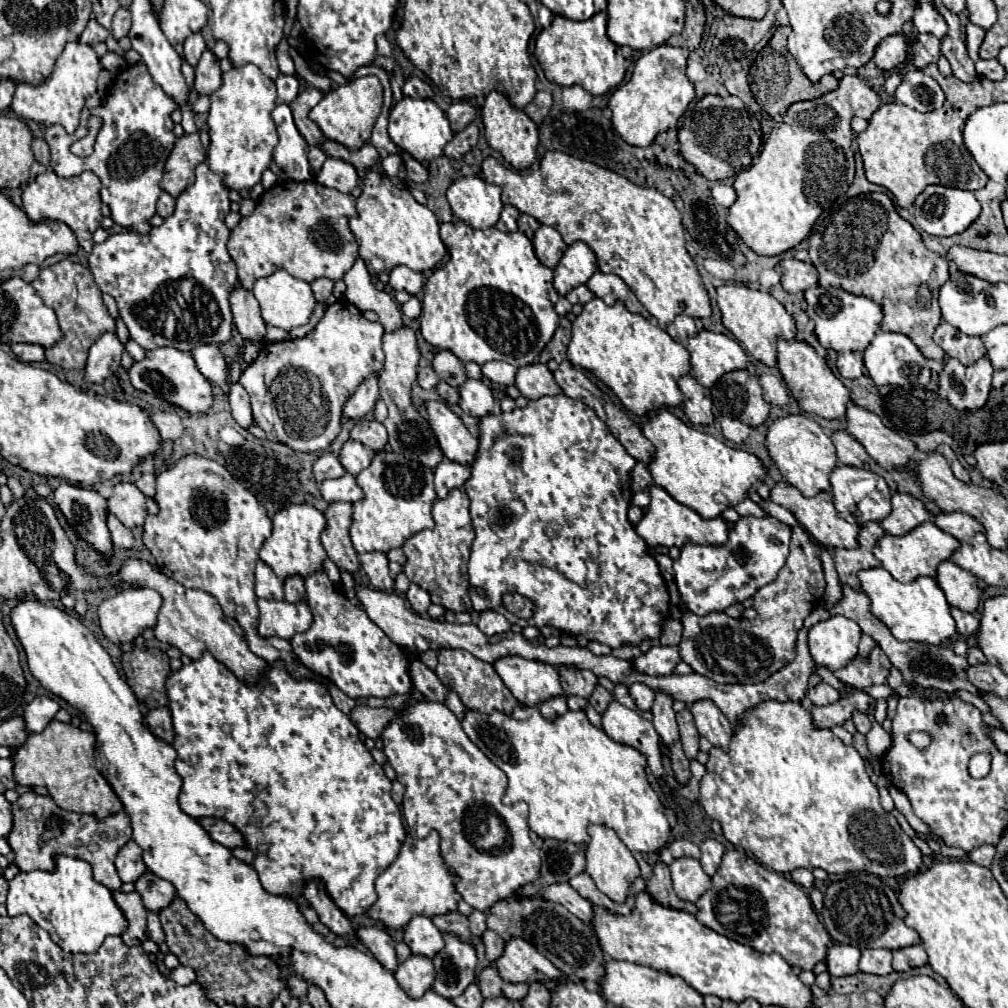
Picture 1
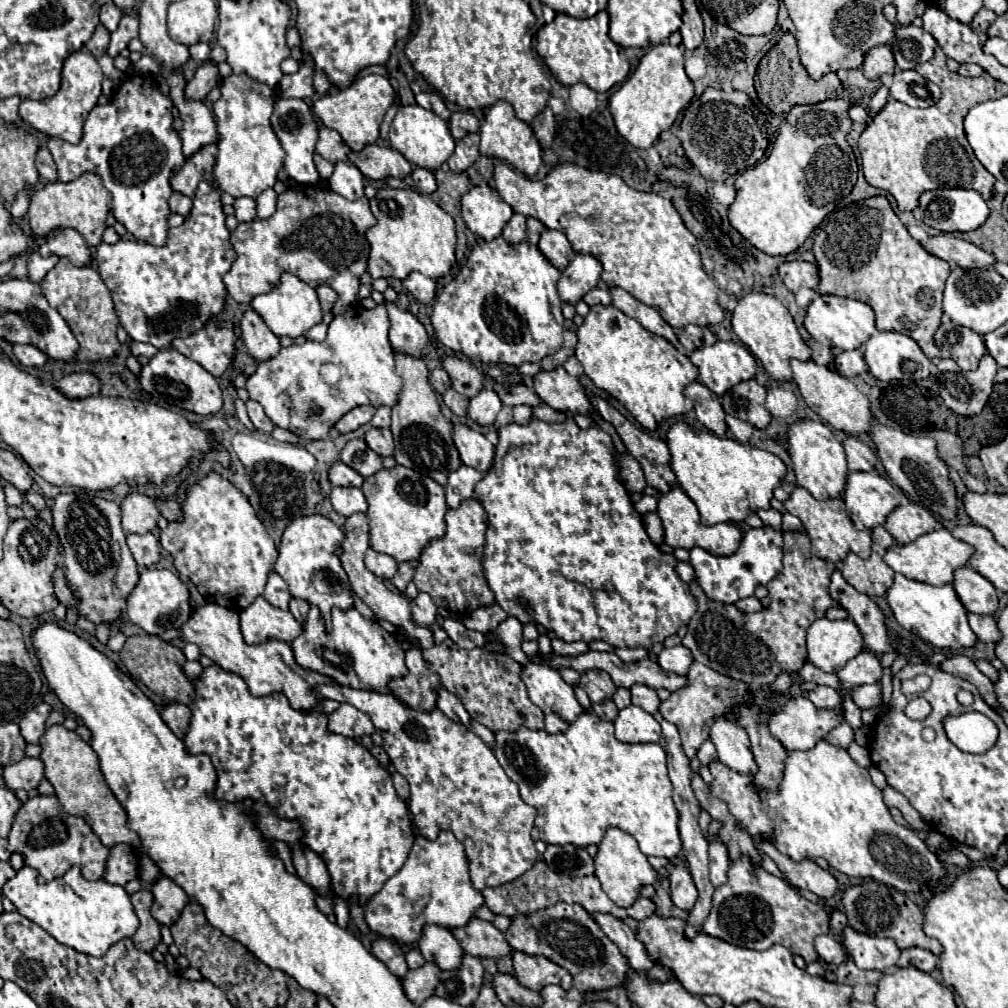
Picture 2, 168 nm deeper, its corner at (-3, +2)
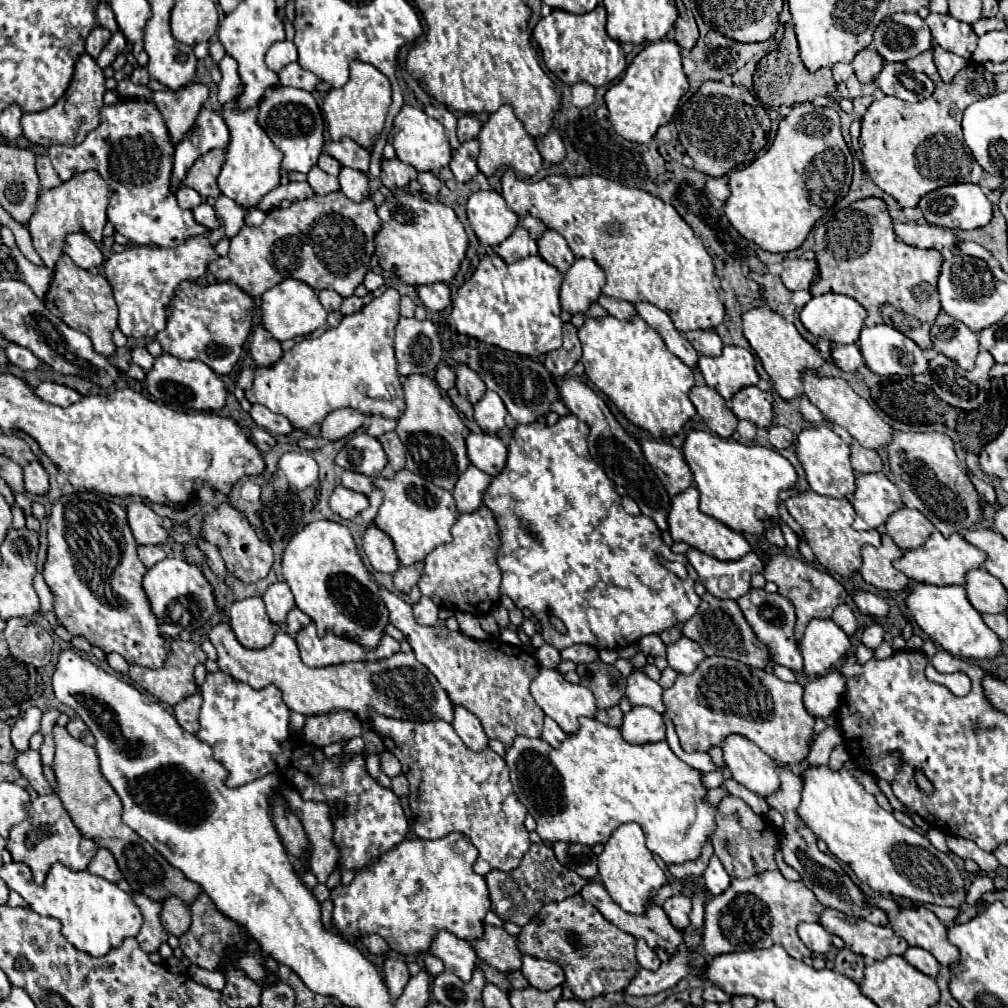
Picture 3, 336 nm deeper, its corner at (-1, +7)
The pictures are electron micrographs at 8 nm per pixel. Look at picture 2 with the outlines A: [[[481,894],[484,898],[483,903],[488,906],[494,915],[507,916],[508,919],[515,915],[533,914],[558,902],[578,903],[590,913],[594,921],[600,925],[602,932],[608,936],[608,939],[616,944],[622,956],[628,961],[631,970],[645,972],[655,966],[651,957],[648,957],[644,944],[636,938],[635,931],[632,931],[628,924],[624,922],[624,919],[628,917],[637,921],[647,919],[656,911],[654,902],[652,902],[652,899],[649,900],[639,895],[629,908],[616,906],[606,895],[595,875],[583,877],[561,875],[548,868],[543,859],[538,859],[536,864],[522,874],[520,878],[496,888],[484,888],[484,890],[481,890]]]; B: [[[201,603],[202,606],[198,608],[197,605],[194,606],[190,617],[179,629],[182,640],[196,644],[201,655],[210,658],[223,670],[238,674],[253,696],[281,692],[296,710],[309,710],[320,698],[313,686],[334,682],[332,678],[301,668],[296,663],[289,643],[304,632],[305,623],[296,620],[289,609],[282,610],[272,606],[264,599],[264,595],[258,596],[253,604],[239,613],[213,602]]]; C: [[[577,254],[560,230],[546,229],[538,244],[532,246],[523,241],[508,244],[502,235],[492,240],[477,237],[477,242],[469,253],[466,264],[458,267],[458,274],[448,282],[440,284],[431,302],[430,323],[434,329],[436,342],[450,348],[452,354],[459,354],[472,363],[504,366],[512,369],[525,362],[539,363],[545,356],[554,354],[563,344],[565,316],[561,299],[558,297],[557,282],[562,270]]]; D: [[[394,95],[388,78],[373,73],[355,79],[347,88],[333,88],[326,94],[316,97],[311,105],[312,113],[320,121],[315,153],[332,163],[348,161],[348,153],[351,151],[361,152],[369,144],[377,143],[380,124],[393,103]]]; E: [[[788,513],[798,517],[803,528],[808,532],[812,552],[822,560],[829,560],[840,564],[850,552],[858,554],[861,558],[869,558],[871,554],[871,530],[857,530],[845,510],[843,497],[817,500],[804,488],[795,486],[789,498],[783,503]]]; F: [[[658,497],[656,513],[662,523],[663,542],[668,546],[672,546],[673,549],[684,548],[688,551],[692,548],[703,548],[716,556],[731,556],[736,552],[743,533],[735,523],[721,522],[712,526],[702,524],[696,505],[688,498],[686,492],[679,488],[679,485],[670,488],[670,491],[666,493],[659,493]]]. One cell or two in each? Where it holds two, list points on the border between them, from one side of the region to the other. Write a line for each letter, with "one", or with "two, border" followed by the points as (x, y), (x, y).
A: two, border (589, 912), (602, 911), (623, 919)
B: two, border (239, 613), (241, 636), (248, 643), (259, 643), (268, 639), (280, 639), (288, 643)
C: two, border (537, 244), (539, 251), (555, 267), (561, 270)
D: two, border (320, 123), (333, 129), (350, 151)
E: one
F: one

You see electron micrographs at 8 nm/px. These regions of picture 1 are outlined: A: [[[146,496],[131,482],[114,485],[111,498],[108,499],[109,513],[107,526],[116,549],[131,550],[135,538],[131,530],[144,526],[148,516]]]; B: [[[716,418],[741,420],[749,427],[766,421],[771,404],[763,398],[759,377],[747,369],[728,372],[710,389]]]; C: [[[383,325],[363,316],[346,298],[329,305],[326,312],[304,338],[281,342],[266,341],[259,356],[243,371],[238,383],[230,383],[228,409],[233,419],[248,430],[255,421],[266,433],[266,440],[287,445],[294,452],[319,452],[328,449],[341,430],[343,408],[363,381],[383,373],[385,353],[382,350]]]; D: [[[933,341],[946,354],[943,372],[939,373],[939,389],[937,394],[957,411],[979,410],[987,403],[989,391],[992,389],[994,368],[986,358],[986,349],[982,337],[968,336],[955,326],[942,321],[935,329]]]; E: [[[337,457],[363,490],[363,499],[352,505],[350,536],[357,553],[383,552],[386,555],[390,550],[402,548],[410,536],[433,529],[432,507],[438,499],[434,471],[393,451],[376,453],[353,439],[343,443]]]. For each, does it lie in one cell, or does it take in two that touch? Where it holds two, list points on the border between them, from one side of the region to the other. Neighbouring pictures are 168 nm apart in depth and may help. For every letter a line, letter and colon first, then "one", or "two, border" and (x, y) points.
A: two, border (109, 513), (112, 513), (130, 530)
B: one
C: two, border (237, 383), (248, 395), (254, 420)
D: two, border (946, 357), (954, 357), (962, 365), (969, 365), (979, 357), (985, 357)
E: two, border (376, 453), (370, 463), (355, 476)

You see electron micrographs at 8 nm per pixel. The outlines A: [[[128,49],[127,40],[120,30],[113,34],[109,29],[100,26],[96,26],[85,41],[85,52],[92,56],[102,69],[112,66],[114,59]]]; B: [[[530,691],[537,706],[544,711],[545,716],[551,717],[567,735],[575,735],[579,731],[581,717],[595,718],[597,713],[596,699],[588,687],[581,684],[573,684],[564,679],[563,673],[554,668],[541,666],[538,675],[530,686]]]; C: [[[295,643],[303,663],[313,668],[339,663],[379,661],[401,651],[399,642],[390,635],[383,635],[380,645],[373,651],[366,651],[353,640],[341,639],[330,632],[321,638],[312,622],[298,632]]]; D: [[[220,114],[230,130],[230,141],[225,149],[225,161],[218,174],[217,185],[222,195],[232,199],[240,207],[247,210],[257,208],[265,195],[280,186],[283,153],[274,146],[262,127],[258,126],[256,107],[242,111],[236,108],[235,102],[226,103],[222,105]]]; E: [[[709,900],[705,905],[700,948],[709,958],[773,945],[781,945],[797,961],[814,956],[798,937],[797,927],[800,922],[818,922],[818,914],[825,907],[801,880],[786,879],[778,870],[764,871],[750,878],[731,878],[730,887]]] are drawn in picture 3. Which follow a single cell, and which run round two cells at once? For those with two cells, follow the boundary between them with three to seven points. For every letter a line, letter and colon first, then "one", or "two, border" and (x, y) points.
A: two, border (113, 34), (98, 53), (96, 59)
B: one
C: one
D: one
E: one

